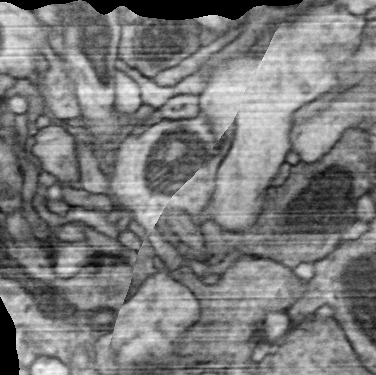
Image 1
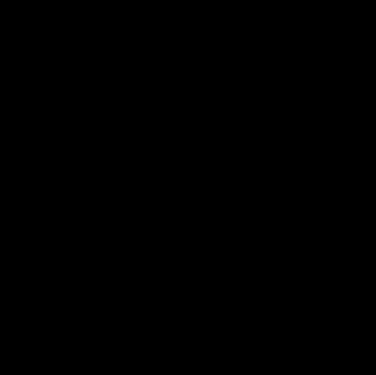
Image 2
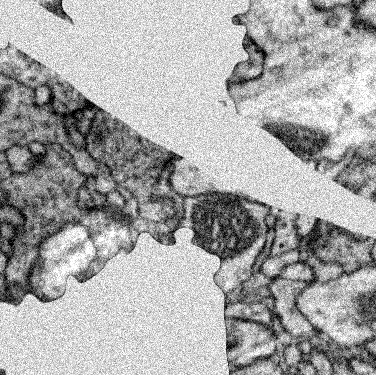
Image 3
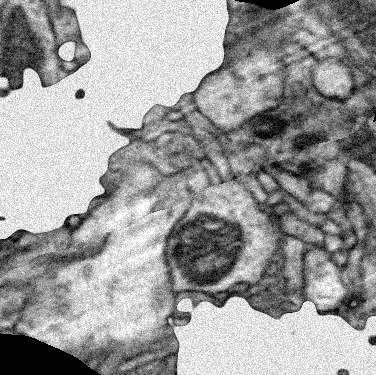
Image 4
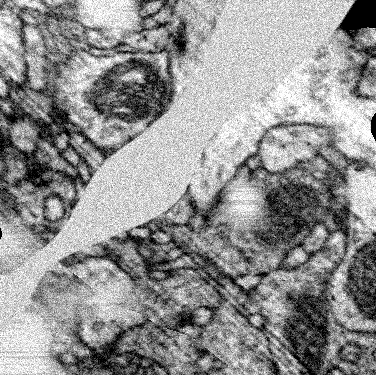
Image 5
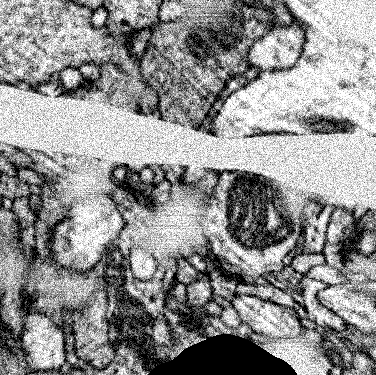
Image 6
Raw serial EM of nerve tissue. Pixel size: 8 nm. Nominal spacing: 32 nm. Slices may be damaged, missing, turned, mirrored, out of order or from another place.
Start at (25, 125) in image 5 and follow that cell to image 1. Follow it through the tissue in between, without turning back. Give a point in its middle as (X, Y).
(74, 232)

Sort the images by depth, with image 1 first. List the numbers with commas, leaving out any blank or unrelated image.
1, 4, 5, 6, 3

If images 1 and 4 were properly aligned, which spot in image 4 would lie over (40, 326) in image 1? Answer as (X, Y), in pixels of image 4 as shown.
(333, 130)

